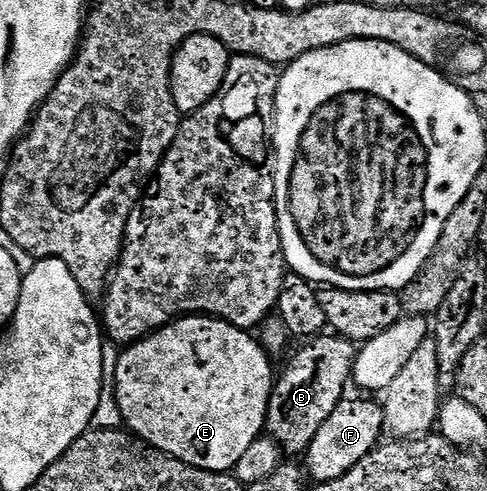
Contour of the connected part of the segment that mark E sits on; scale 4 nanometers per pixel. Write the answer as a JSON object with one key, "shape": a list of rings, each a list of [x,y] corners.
{"shape":[[[195,314],[182,316],[157,332],[148,333],[144,339],[127,345],[121,351],[120,361],[116,367],[116,401],[118,410],[122,410],[123,427],[139,440],[147,442],[151,448],[157,448],[160,452],[170,454],[190,466],[201,468],[207,472],[231,473],[235,469],[238,458],[242,458],[242,454],[246,454],[246,450],[250,450],[253,442],[261,439],[262,433],[265,431],[268,403],[274,391],[274,372],[272,376],[271,363],[273,364],[273,361],[264,351],[264,345],[251,331],[235,328],[230,322],[217,320],[215,316],[197,316]]]}

